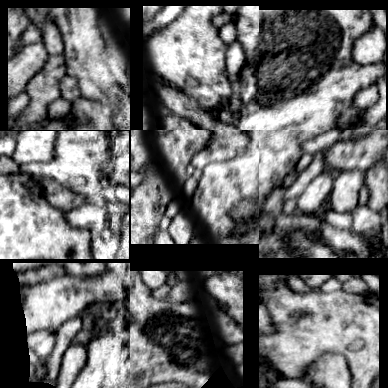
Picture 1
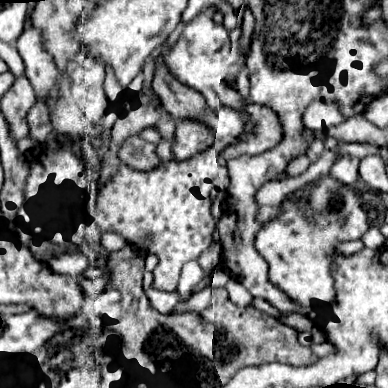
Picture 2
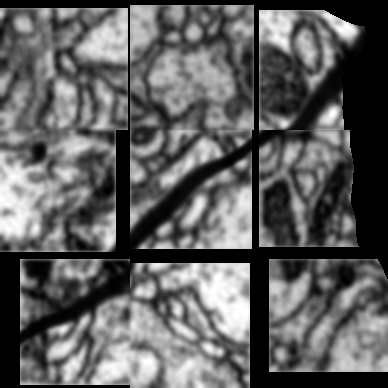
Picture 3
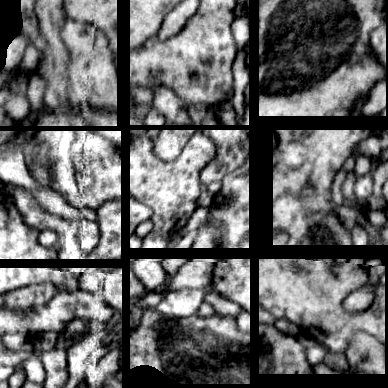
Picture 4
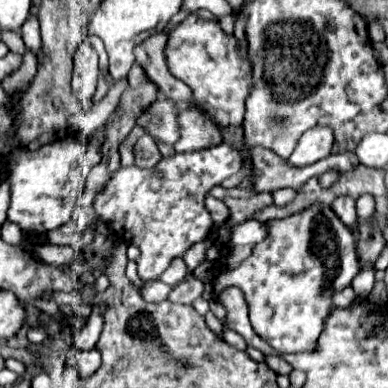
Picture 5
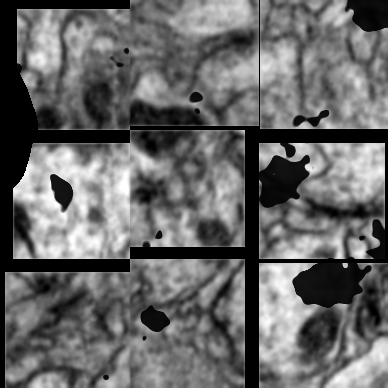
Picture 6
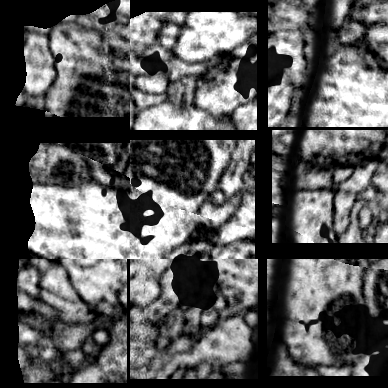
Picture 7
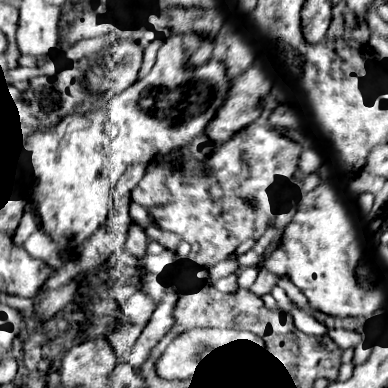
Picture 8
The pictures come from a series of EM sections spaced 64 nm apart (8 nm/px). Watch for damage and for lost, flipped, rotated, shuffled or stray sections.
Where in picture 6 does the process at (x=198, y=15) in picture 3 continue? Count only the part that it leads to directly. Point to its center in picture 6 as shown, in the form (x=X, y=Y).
(x=281, y=22)

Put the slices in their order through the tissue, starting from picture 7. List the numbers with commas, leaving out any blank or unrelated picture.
7, 6, 8, 3, 5, 2, 1, 4

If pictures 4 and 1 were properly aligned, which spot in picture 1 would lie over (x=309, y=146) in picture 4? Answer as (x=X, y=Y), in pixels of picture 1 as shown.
(x=265, y=148)

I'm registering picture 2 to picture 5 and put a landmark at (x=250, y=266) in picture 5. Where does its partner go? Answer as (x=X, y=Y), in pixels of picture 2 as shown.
(x=263, y=230)

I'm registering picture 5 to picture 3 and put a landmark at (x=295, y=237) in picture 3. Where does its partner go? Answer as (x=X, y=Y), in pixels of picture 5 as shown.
(x=340, y=267)

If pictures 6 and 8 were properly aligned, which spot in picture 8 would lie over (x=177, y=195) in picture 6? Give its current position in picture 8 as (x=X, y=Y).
(x=201, y=170)

